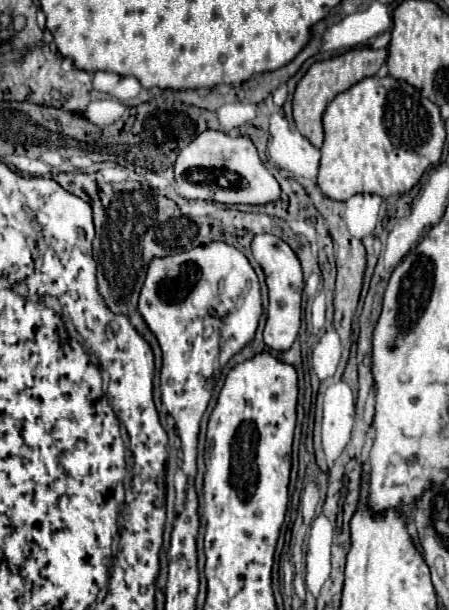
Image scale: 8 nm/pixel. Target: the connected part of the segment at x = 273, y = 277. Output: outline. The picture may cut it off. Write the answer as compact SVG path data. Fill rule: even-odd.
M259 234L251 242L251 250L267 276L269 300L275 300L275 304L279 304L279 300L283 300L283 304L287 304L287 300L291 300L291 304L301 300L303 270L291 246L273 234Z

